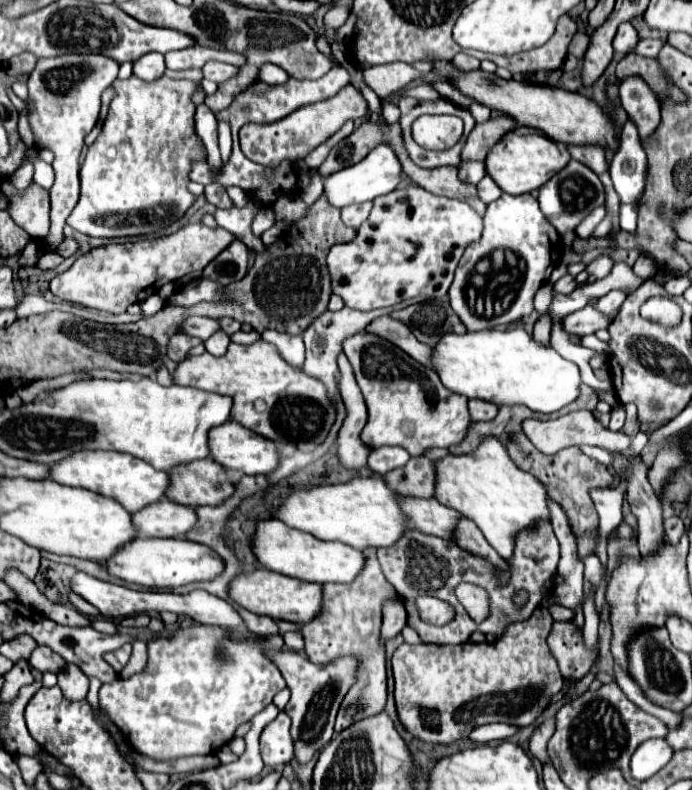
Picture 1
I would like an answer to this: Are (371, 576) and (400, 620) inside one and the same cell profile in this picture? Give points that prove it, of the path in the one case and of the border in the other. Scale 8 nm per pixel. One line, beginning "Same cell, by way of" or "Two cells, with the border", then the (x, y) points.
Two cells, with the border (385, 644), (382, 643), (380, 633), (382, 628), (382, 605), (384, 604), (385, 600), (388, 600), (390, 598), (396, 598), (397, 596)

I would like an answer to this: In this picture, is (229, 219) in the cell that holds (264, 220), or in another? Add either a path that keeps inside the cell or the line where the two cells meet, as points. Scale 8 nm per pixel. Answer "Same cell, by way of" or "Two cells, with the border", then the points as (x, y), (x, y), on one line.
Two cells, with the border (261, 237), (255, 236), (252, 233), (251, 226), (254, 217), (265, 206)

